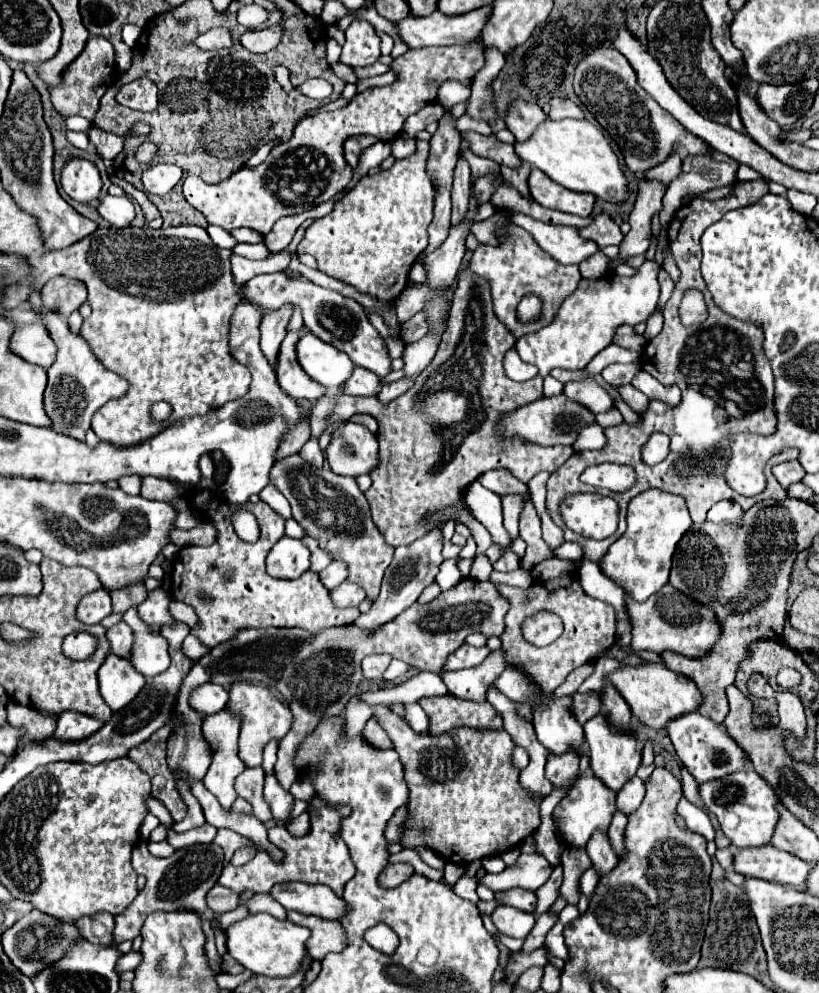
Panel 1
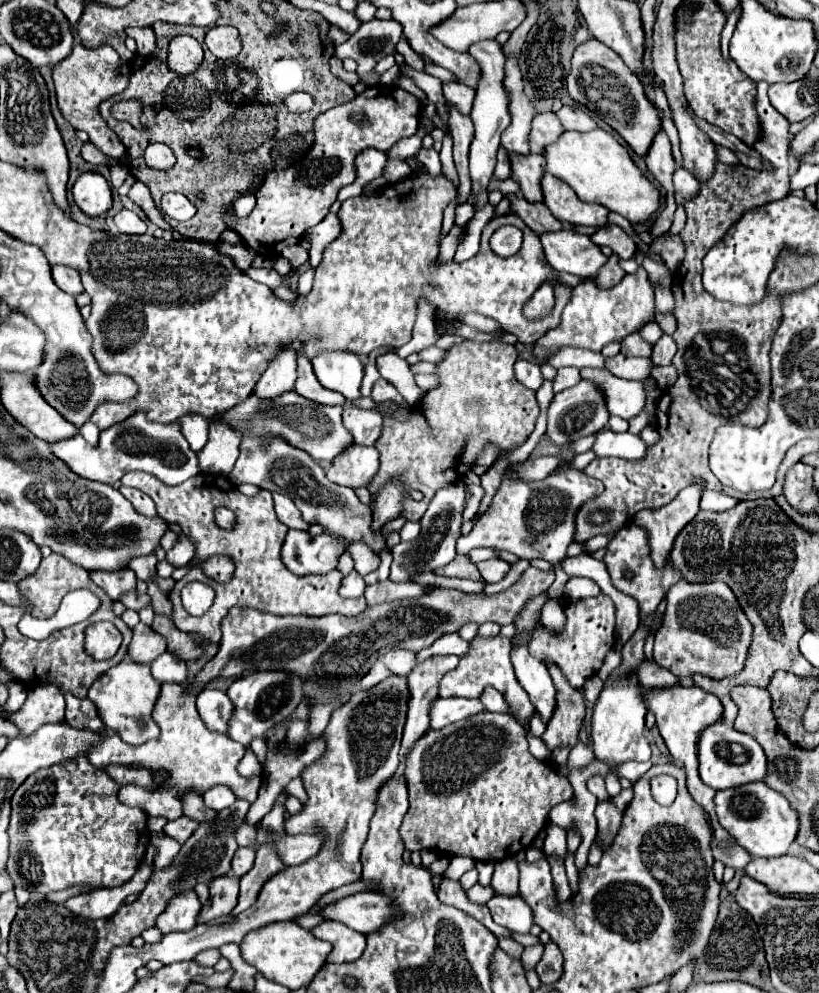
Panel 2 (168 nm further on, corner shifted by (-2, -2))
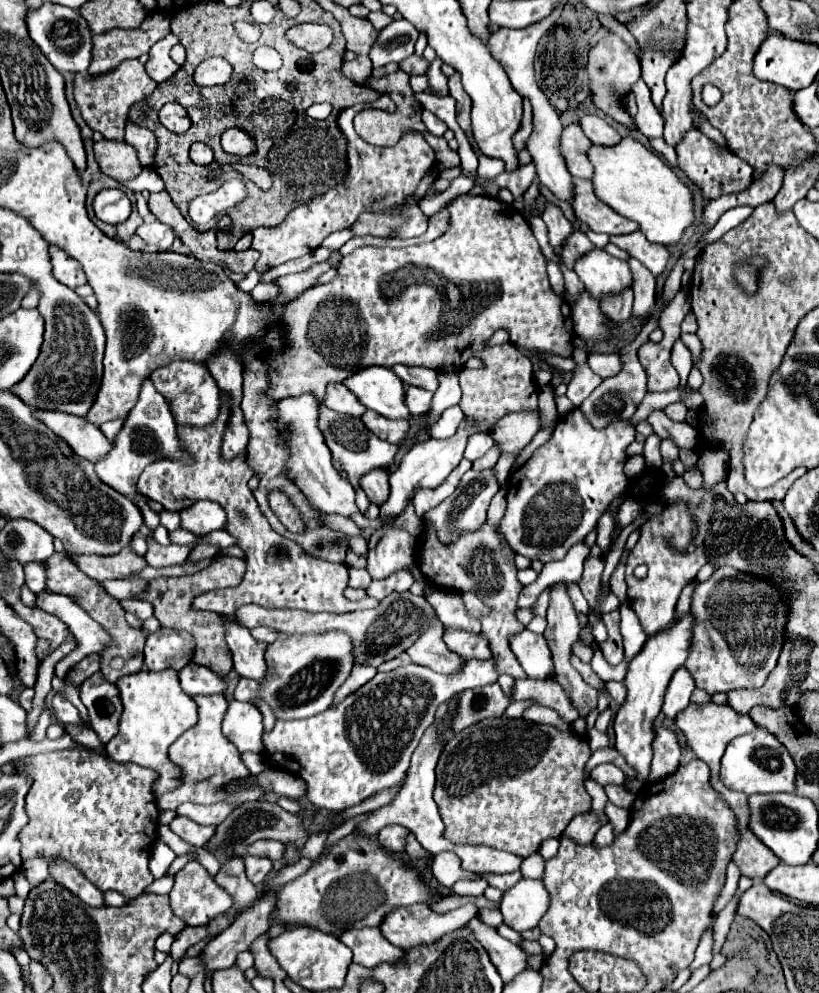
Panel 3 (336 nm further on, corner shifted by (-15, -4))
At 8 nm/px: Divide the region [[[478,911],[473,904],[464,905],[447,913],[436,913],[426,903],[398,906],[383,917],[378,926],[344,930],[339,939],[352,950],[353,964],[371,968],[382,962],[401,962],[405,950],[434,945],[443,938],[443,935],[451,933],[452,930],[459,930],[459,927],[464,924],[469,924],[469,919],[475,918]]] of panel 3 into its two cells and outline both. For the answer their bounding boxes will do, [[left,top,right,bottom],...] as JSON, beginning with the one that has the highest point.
[[378,903,478,950],[339,926,405,967]]

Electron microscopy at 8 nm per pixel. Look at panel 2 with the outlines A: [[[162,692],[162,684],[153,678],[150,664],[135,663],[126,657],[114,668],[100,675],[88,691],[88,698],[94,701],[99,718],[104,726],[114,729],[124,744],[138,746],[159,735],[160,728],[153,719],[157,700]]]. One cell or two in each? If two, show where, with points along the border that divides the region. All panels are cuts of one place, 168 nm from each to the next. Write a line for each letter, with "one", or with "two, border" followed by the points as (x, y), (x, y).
A: one

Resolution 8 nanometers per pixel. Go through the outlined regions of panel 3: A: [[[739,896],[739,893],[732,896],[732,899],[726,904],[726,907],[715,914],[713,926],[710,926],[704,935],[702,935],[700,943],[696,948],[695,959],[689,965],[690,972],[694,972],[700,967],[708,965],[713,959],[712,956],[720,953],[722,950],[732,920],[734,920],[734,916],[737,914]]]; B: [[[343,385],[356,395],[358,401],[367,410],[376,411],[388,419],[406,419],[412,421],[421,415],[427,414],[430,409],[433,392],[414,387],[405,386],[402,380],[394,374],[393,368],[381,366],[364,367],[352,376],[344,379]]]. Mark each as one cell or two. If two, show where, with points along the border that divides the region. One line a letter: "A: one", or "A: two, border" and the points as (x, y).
A: two, border (712, 926), (712, 941), (712, 955)
B: two, border (405, 386), (403, 400), (412, 418)

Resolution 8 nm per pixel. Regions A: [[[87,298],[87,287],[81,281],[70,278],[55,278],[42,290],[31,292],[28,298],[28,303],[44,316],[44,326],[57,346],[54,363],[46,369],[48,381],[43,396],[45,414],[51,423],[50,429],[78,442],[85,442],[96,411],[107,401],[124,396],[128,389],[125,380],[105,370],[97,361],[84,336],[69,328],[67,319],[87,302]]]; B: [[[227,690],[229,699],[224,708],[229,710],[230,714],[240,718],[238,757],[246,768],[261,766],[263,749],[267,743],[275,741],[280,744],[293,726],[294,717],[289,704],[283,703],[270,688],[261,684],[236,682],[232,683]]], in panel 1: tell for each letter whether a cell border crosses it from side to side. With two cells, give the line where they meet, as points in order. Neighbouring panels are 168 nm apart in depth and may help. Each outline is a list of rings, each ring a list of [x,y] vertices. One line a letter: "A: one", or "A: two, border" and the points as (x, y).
A: two, border (40, 290), (39, 296), (43, 306), (66, 320)
B: one

